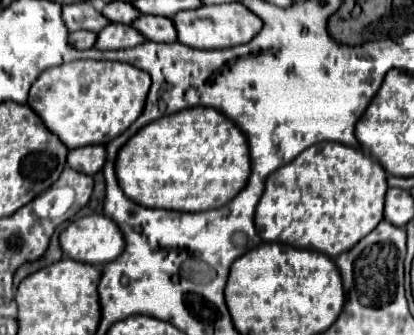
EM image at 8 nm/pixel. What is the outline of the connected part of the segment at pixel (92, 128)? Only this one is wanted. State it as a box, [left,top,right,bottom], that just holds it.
[27,61,151,149]

